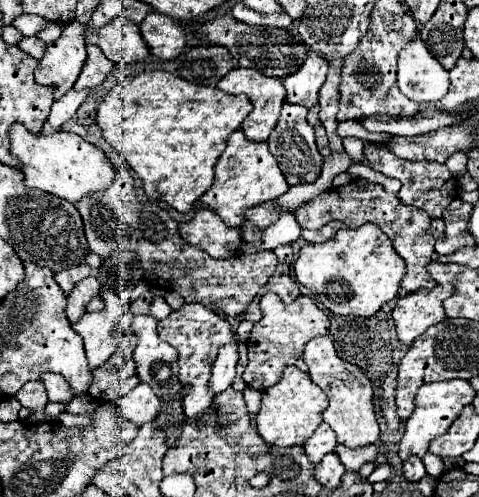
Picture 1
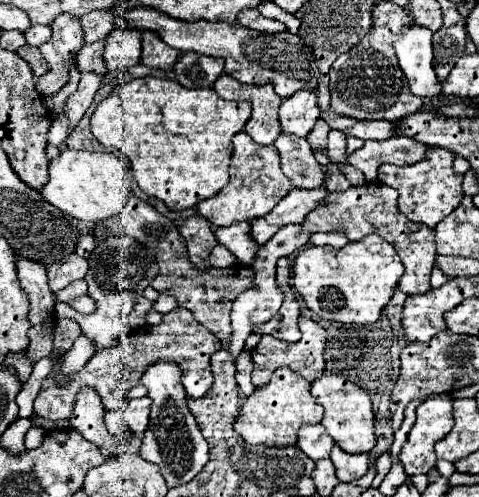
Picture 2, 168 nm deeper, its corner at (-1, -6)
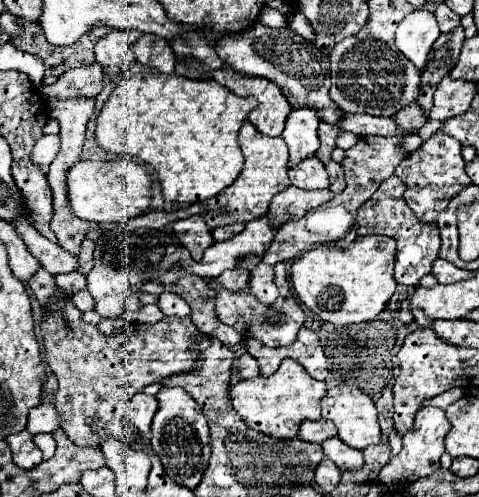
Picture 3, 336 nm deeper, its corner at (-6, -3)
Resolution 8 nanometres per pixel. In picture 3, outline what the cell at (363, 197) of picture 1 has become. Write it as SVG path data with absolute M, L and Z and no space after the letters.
M393 175L381 183L381 187L367 199L357 211L357 235L387 235L397 241L397 259L395 259L395 281L403 285L419 285L419 279L431 273L433 261L439 257L439 229L437 223L423 223L415 217L409 205L403 199L405 185Z

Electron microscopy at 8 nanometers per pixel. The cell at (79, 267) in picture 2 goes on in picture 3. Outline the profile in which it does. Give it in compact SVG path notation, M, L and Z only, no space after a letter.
M15 217L13 227L15 227L17 235L23 239L23 243L27 245L29 253L51 275L77 271L77 257L73 257L69 251L63 251L63 247L59 247L57 243L53 243L53 241L45 239L43 235L39 235L39 231L35 231L35 227L31 227L31 223L27 219Z

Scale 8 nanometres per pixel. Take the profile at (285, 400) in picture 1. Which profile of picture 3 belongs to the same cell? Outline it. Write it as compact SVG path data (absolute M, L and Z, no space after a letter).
M285 359L269 377L259 375L243 379L229 389L233 409L243 417L243 421L255 431L267 433L271 437L297 437L301 421L321 417L319 401L325 397L325 393L325 383L307 375L307 371L303 371L303 367L293 359Z

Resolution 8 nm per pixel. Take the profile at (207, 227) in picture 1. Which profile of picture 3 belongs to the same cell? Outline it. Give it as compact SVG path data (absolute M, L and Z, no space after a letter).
M193 215L189 219L175 221L171 229L173 229L175 237L179 239L179 243L189 249L189 253L195 261L199 261L203 257L203 251L213 245L213 237L201 215Z

